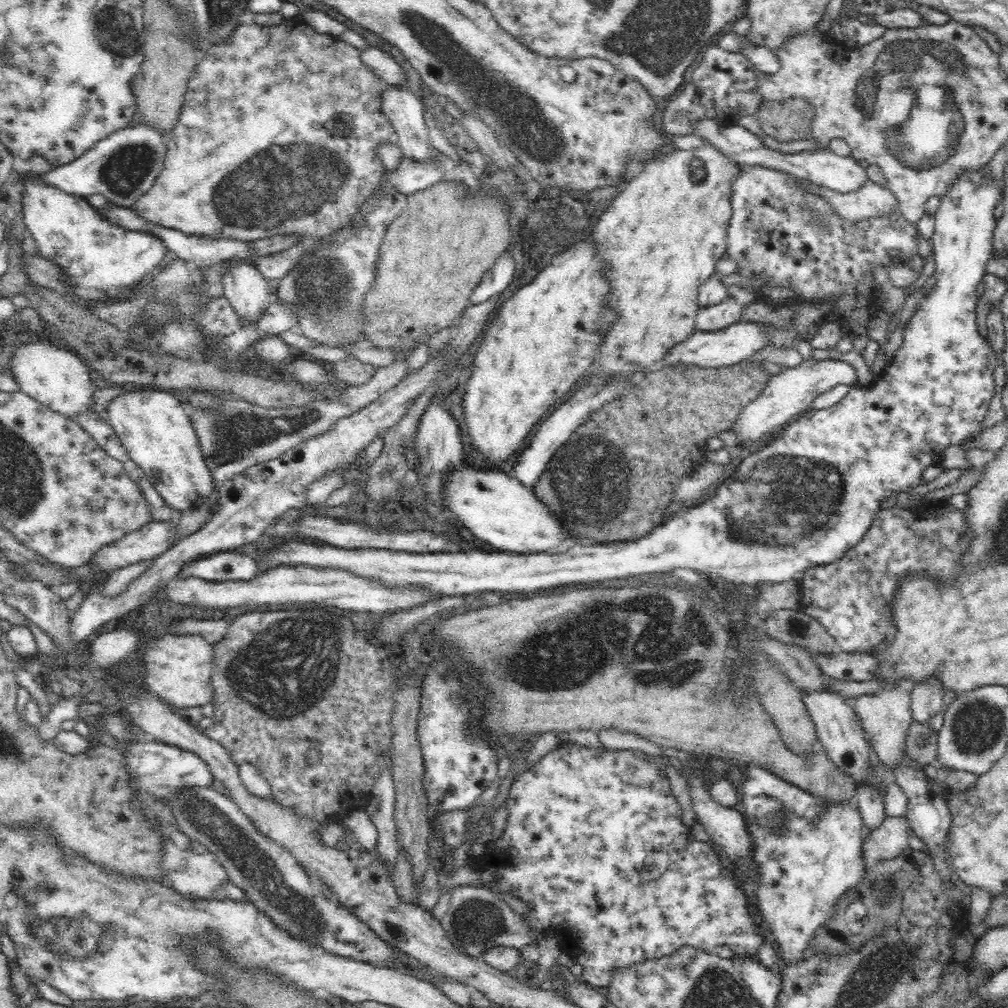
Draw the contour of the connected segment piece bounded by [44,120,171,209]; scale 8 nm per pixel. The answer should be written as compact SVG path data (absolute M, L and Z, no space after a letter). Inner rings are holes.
M150 120L126 124L116 128L102 140L98 140L92 148L85 150L76 160L53 168L44 177L54 186L76 196L102 194L109 204L126 207L136 202L138 196L148 192L157 176L162 174L169 151L168 143L171 133L163 130Z

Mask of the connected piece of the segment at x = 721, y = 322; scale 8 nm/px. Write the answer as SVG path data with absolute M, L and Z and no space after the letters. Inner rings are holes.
M732 296L717 306L701 307L697 312L696 329L716 332L727 328L737 322L743 308Z

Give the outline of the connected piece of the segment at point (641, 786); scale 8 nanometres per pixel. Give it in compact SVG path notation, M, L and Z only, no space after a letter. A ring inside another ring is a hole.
M568 742L566 758L556 758L554 752L546 754L536 764L532 764L530 770L516 776L512 787L508 790L508 798L504 802L496 804L496 808L501 806L508 810L506 828L504 828L502 836L497 840L492 837L492 840L485 844L480 856L469 856L467 865L474 866L475 870L480 870L481 873L488 870L502 896L512 896L520 902L526 902L530 906L530 910L518 915L524 921L524 925L528 927L532 942L540 944L546 938L556 938L562 952L568 953L572 959L580 963L584 980L590 986L607 986L614 968L630 966L644 958L658 958L658 956L670 954L676 948L680 948L682 944L691 944L696 948L708 951L713 951L718 944L729 944L740 955L752 957L757 954L764 937L760 935L759 925L754 922L754 918L750 914L748 897L746 892L738 886L736 872L733 867L728 866L727 868L722 864L722 858L715 843L696 840L696 836L692 834L692 827L684 824L684 808L680 806L676 794L672 792L672 784L670 784L666 772L662 770L662 766L656 760L646 758L644 754L638 754L632 750L616 752L616 750L606 750L600 746L582 746L576 742ZM654 852L656 852L658 864L660 864L660 860L668 862L666 870L655 880Z

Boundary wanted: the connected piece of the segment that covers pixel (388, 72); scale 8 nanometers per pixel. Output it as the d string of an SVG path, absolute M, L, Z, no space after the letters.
M372 45L358 49L360 61L365 69L369 70L375 77L387 84L408 84L401 66L388 54Z

